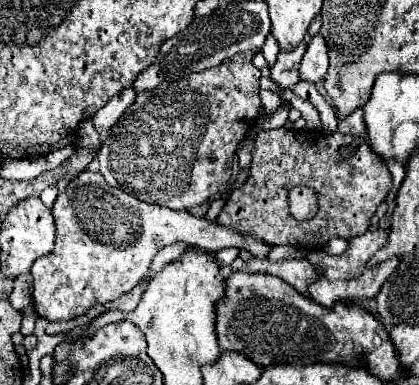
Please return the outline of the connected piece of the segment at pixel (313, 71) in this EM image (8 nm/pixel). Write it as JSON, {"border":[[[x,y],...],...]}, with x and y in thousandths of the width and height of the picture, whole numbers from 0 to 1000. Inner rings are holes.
{"border":[[[757,88],[742,99],[742,114],[733,119],[733,135],[718,156],[718,208],[733,208],[733,213],[766,213],[776,187],[780,187],[780,171],[785,171],[785,156],[780,156],[780,119],[771,109],[771,94]]]}

